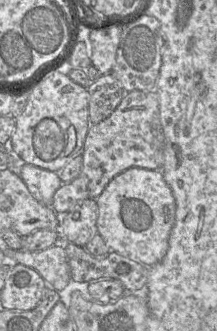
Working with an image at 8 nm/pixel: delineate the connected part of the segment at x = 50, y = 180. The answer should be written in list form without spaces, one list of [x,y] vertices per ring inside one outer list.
[[[31,164],[17,165],[17,172],[34,198],[51,206],[55,192],[63,184],[58,173]]]

